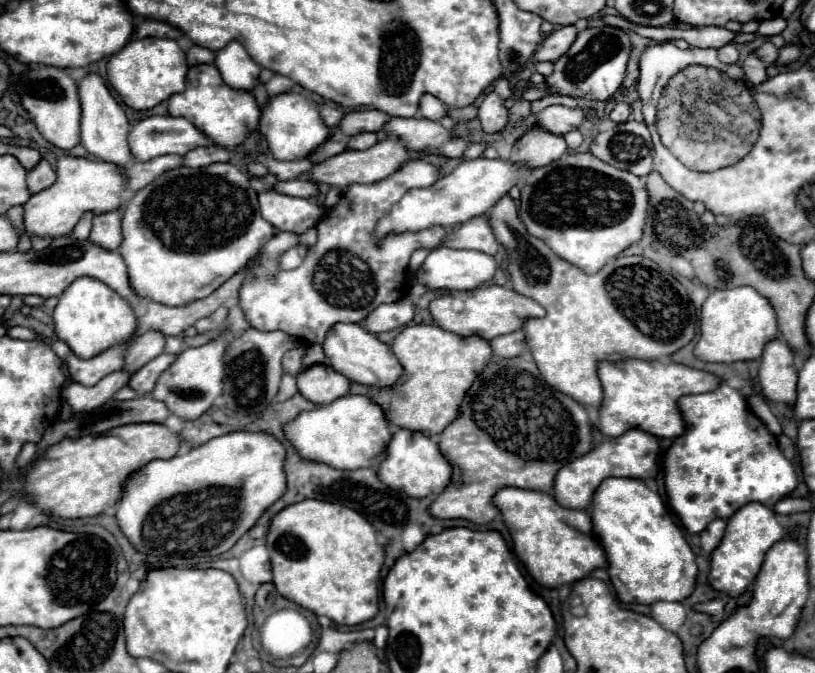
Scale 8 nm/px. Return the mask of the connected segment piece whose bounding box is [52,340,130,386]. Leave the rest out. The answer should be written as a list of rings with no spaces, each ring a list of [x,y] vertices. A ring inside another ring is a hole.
[[[56,340],[52,344],[52,350],[64,358],[68,362],[68,372],[70,372],[70,378],[74,382],[80,382],[80,384],[86,384],[86,386],[92,386],[96,384],[100,378],[108,376],[110,372],[116,372],[124,366],[124,352],[128,348],[130,342],[124,342],[124,344],[116,344],[112,348],[108,348],[106,352],[94,356],[94,358],[78,358],[72,350],[68,350],[68,346],[62,342],[62,340]]]

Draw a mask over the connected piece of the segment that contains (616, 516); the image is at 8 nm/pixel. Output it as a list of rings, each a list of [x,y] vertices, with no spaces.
[[[606,478],[600,482],[592,496],[592,504],[588,508],[592,518],[592,532],[600,540],[604,548],[610,582],[616,590],[616,596],[622,604],[652,604],[656,600],[668,602],[682,602],[688,598],[696,584],[696,558],[692,548],[688,546],[682,530],[672,520],[668,508],[664,506],[658,492],[652,492],[642,480],[638,478]]]

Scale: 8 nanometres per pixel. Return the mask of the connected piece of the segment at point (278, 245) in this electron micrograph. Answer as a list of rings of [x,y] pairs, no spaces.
[[[416,158],[390,178],[376,184],[350,184],[340,202],[318,222],[318,240],[316,244],[308,246],[302,266],[294,270],[282,270],[278,260],[292,246],[298,246],[300,240],[296,234],[276,232],[264,244],[260,258],[254,262],[248,278],[242,284],[240,306],[246,312],[246,320],[258,330],[270,332],[280,328],[302,342],[322,344],[326,332],[336,322],[362,322],[376,306],[400,300],[406,288],[410,254],[418,248],[442,246],[452,228],[432,226],[420,232],[388,234],[388,238],[382,238],[382,242],[374,242],[376,222],[388,214],[388,210],[402,198],[406,190],[432,186],[438,178],[440,172],[436,166]]]

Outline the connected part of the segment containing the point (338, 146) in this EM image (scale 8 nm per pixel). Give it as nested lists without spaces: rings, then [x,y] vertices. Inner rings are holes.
[[[327,140],[314,153],[311,153],[311,160],[314,163],[320,163],[332,156],[335,156],[347,149],[344,142]]]

